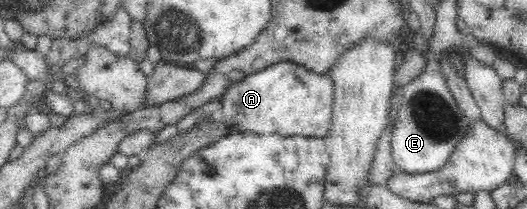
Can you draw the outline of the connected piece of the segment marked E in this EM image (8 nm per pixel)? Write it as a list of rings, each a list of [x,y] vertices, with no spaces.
[[[438,51],[424,52],[424,71],[403,87],[397,118],[393,123],[391,156],[397,170],[410,174],[436,171],[446,165],[454,148],[466,136],[470,125],[458,107],[439,68]]]

